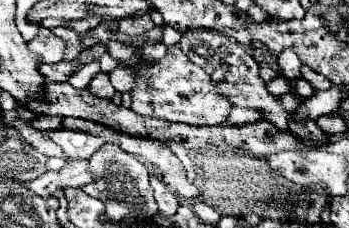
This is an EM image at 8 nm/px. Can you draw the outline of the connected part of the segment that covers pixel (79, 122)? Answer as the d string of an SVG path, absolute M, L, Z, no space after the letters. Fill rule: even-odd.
M64 117L64 119L62 119L62 127L66 127L66 129L80 129L80 131L92 133L94 137L102 137L102 139L106 139L108 143L118 143L118 145L122 145L124 151L136 155L138 159L142 159L142 161L146 161L146 163L152 163L152 165L162 173L164 183L170 185L170 187L174 189L174 193L178 193L178 195L182 195L182 197L198 197L198 189L196 189L196 185L190 185L190 183L186 181L186 171L184 171L182 163L178 161L178 157L170 151L168 145L164 145L164 143L160 143L160 141L156 141L156 139L150 139L150 137L144 139L144 137L124 135L122 131L114 131L114 129L110 129L108 125L98 125L96 121L86 121L86 119Z

